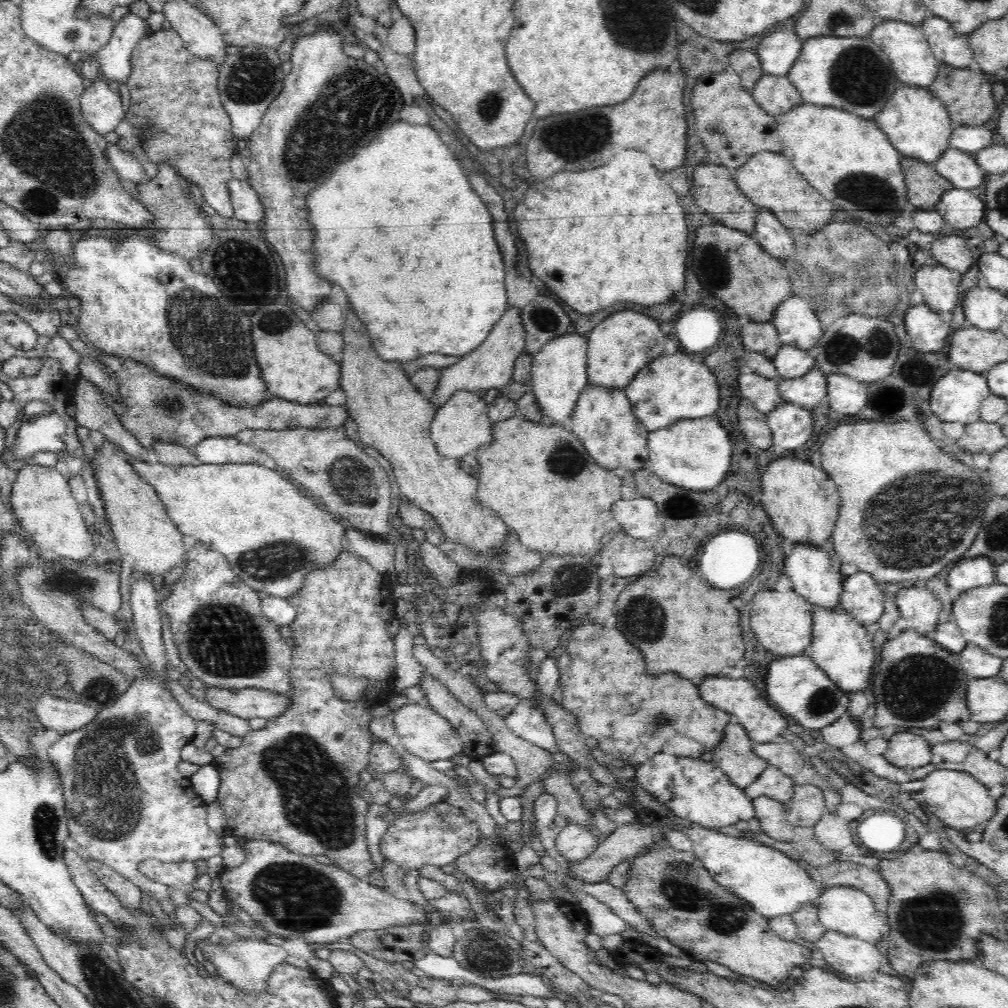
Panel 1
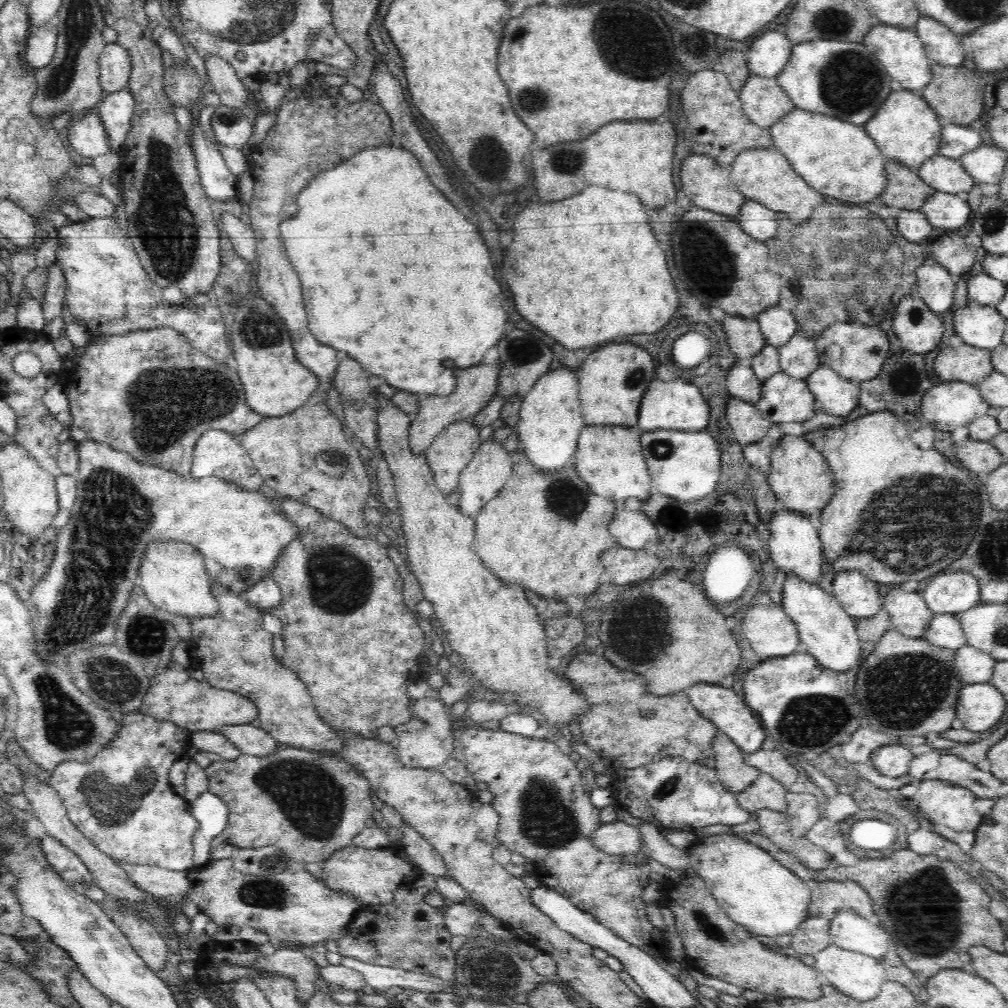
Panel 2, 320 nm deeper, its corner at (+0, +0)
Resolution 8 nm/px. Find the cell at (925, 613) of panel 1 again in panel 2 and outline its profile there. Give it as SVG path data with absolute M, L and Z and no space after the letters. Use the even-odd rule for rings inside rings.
M891 590L884 597L883 603L894 629L904 636L921 638L935 616L925 603L920 590Z

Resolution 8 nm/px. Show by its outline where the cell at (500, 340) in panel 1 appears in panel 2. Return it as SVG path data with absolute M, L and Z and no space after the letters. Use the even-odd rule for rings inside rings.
M496 360L492 364L486 366L483 364L465 369L458 370L456 374L456 388L452 394L448 396L430 396L423 397L419 404L418 413L409 426L409 445L414 456L424 453L431 442L452 422L456 420L471 419L474 415L481 412L495 396L498 384L498 373L502 368L502 363Z

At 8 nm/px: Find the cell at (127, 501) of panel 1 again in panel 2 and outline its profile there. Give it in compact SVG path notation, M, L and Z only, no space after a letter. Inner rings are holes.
M150 542L139 568L138 583L156 608L182 617L216 617L219 603L211 588L205 558L187 542Z

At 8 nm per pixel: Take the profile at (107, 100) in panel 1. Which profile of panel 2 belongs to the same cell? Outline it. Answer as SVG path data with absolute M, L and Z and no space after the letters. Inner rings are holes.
M96 109L74 119L67 135L79 160L90 161L109 151L108 135Z

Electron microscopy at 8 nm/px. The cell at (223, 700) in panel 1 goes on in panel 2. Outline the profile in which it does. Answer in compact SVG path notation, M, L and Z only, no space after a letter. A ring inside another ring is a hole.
M164 668L152 676L150 682L152 686L148 688L139 710L146 716L173 722L188 731L220 733L222 726L246 724L258 716L258 709L251 700L229 690L214 688L205 680L194 679L189 669L180 672Z

